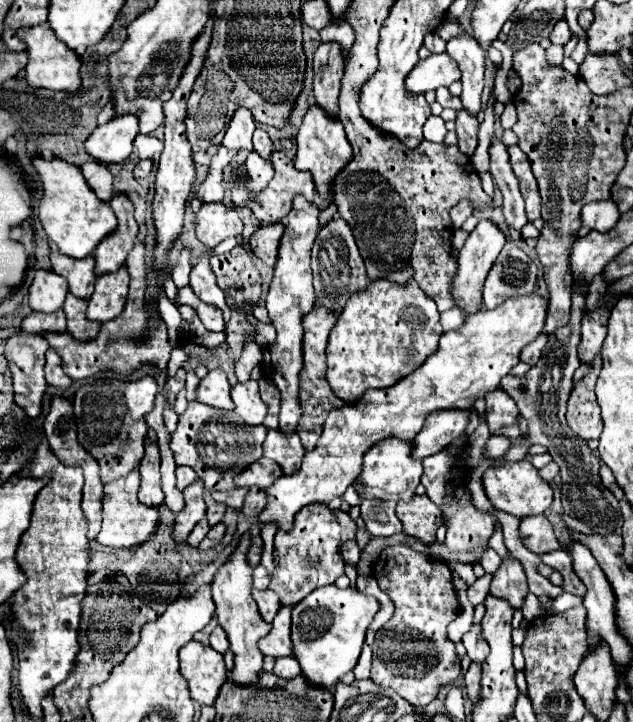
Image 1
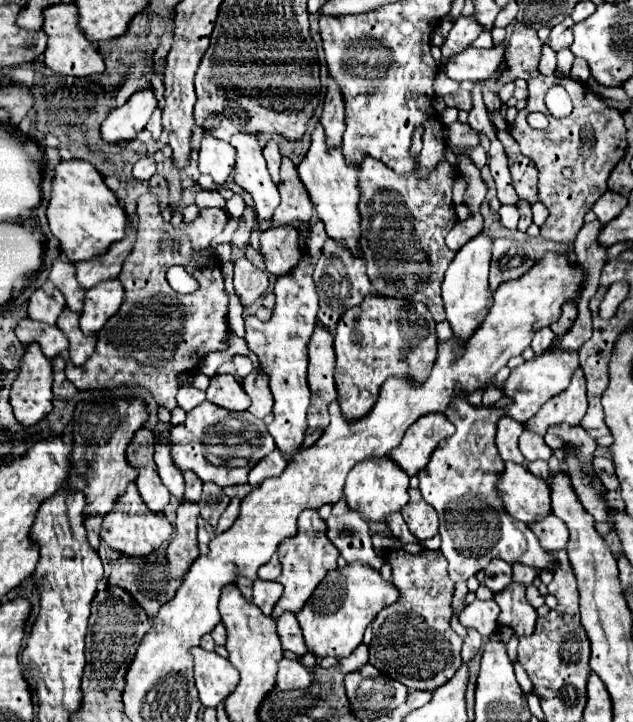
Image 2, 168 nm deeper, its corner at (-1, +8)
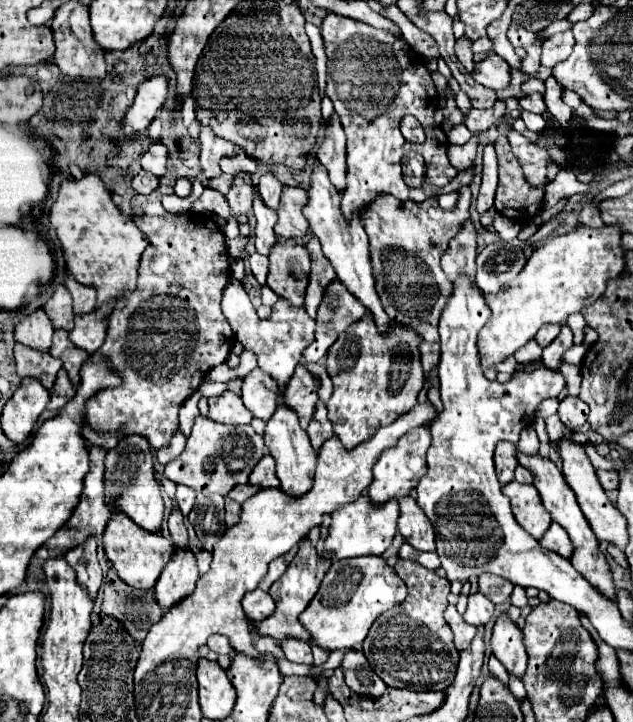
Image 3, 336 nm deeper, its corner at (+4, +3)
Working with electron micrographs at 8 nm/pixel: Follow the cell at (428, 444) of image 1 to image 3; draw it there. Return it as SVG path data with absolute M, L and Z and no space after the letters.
M416 427L408 431L404 437L398 439L398 443L392 449L386 449L380 457L380 461L374 465L374 481L368 487L368 497L374 503L384 503L394 497L404 497L410 493L410 489L416 487L420 477L426 475L426 451L430 447L430 427Z

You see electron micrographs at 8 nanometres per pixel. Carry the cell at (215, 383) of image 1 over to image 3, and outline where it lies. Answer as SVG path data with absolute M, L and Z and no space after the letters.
M226 389L218 397L208 399L208 417L218 423L228 423L228 425L244 425L252 421L252 413L244 407L242 397Z

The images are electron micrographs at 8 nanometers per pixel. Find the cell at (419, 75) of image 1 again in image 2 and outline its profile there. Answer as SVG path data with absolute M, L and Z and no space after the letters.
M467 48L461 54L449 58L445 66L445 74L457 82L463 80L485 82L501 68L503 62L505 62L503 48L489 48L489 50Z

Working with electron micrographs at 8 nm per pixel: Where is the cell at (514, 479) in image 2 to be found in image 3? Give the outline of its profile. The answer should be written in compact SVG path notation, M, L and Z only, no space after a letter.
M510 481L508 485L502 487L502 493L510 499L512 513L516 517L518 525L524 531L528 531L534 539L540 539L546 533L552 519L548 517L548 511L544 509L536 487L522 485L518 481Z

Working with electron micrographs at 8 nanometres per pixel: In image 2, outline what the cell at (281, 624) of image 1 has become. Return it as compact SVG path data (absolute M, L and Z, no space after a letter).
M285 612L281 618L277 618L277 632L279 632L281 644L283 644L285 650L295 652L297 656L303 656L303 654L309 652L305 648L305 640L303 640L299 622L291 612Z

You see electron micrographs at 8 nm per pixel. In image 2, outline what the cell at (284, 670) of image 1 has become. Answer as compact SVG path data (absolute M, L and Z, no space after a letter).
M283 658L279 662L279 674L277 674L277 686L281 690L293 690L293 688L309 688L311 674L295 660Z

